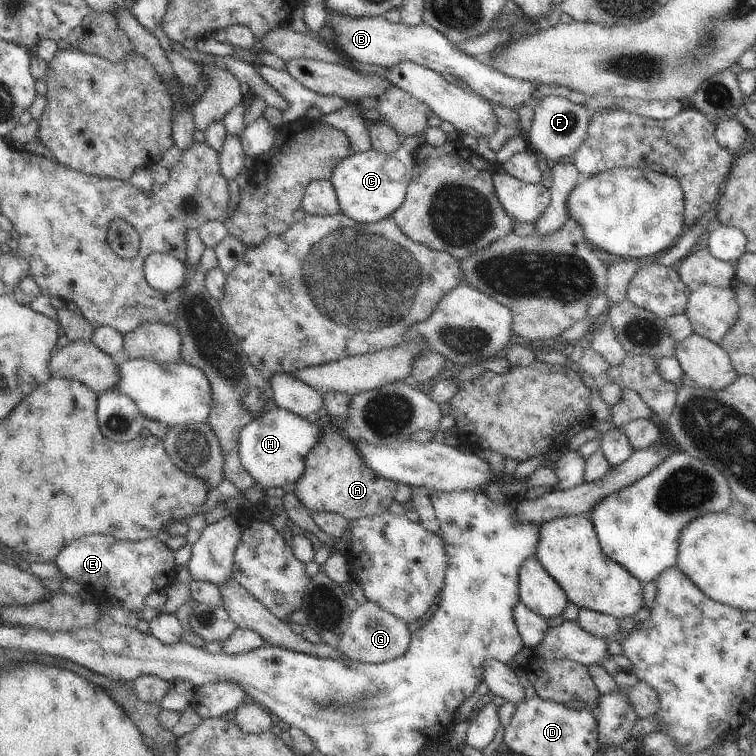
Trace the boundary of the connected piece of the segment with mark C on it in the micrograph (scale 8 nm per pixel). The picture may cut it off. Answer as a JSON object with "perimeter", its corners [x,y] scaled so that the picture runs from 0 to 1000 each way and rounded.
{"perimeter":[[[553,177],[538,183],[528,201],[511,204],[495,197],[468,202],[444,220],[438,239],[447,262],[450,282],[467,292],[493,295],[515,287],[534,267],[548,225],[550,197],[562,189],[562,180]]]}

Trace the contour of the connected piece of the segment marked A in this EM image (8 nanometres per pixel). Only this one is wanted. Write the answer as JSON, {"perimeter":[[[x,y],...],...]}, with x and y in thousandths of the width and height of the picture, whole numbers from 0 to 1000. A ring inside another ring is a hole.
{"perimeter":[[[439,558],[425,567],[423,582],[405,604],[402,630],[388,643],[394,661],[413,677],[444,677],[462,689],[508,680],[521,664],[528,640],[495,627],[476,606],[470,582],[458,570]]]}

